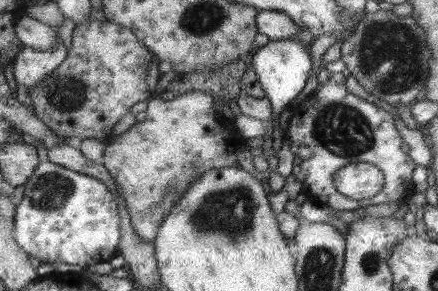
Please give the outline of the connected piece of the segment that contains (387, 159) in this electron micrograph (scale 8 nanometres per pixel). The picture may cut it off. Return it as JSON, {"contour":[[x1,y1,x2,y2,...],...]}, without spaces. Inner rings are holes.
{"contour":[[331,73,330,79,319,89,316,89,315,96,307,98,303,101,303,108,299,108,295,112,295,116,289,120,287,136,292,141,290,150,295,155,292,176,302,186,303,192,306,193,309,200,318,202,326,207,335,208,335,210,357,210,357,208,365,208,373,204,385,204,385,202,397,202,414,193,413,182,411,182,411,174,415,168,415,161,401,150,401,134,395,130,393,117,387,114,385,110,375,103,371,103,349,93,345,87,346,73],[309,146,313,152,313,157,309,159,300,159,297,157,299,147],[351,163,373,163,377,165,384,173,384,186,374,196,365,200,350,199,337,192,336,185,333,184,333,175]]}

